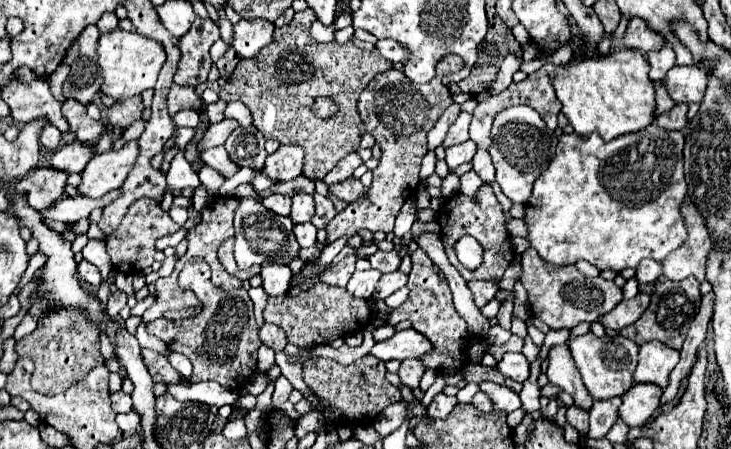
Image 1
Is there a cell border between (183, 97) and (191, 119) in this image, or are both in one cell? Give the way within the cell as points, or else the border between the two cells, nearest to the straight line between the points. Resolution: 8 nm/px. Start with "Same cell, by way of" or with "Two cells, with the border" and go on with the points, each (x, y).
Two cells, with the border (171, 115), (177, 114), (182, 110), (191, 110), (202, 113)

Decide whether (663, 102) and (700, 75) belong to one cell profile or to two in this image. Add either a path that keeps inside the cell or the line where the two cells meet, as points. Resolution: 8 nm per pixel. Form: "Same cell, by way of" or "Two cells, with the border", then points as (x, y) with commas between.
Two cells, with the border (661, 81), (661, 83), (666, 87), (666, 92), (668, 92), (668, 96), (672, 98), (674, 103)

